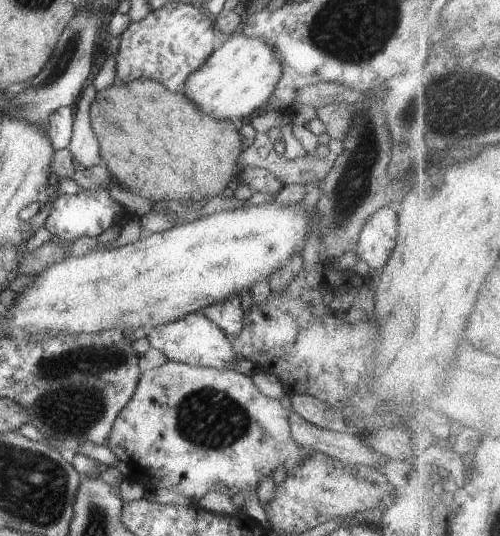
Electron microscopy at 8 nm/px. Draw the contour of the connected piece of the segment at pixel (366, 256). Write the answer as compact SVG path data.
M395 205L384 206L372 215L359 233L354 250L370 270L383 268L396 247L397 214Z

